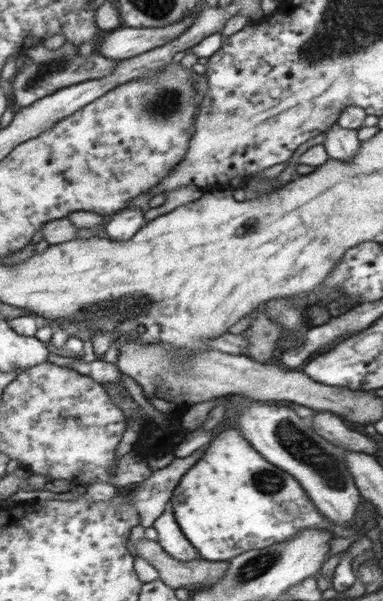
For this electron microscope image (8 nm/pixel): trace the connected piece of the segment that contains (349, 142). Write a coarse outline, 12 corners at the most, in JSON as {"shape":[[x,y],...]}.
{"shape":[[336,123],[322,144],[330,159],[350,161],[358,153],[358,130]]}

